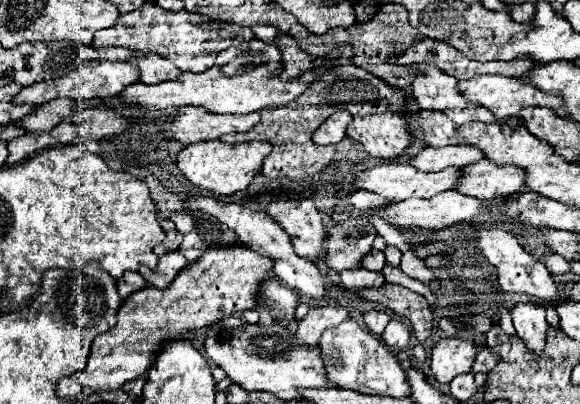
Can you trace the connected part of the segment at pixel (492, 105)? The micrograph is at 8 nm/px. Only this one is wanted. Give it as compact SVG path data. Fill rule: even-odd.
M485 74L471 80L459 80L457 88L469 102L491 110L497 120L513 118L527 106L545 106L551 110L561 106L561 98L549 98L531 86L521 86L517 78Z

